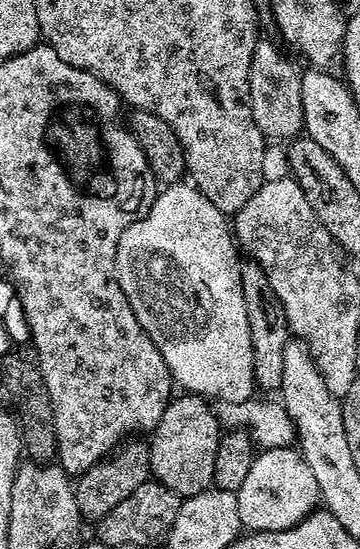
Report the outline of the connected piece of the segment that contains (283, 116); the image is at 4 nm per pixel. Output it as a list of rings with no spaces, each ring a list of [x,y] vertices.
[[[259,41],[254,49],[250,69],[250,107],[256,128],[268,140],[286,138],[293,140],[303,133],[305,122],[304,103],[301,100],[302,74],[272,43]]]

